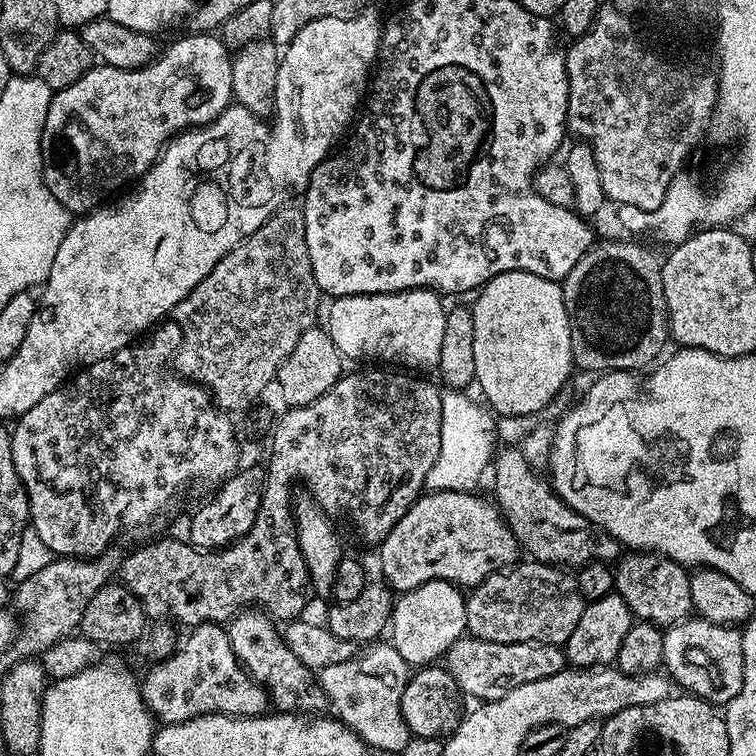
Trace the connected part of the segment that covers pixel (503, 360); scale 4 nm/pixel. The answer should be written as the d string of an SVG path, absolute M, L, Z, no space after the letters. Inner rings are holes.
M503 272L479 289L476 298L476 304L471 305L475 381L488 398L487 405L500 416L529 416L543 411L574 370L563 287L555 280L538 278L529 272Z

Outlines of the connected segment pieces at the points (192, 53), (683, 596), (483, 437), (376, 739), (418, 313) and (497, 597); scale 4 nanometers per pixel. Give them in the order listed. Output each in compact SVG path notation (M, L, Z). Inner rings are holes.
M184 34L181 40L174 41L165 52L163 49L163 51L157 55L156 59L153 60L151 64L147 64L145 68L109 68L107 66L93 66L85 76L78 78L78 82L74 82L70 86L59 89L59 91L53 95L50 106L48 107L46 122L42 130L42 138L40 139L40 157L44 163L42 179L46 182L50 194L54 194L54 198L58 198L58 202L62 202L62 206L70 214L87 214L101 207L101 205L107 201L104 199L106 199L111 192L116 192L119 188L124 187L124 189L127 189L133 182L139 181L141 176L145 176L145 174L152 169L152 163L158 159L161 152L164 150L164 145L167 144L169 140L179 136L182 132L187 132L190 128L198 128L201 124L209 124L211 120L221 116L233 103L232 58L233 53L219 35Z
M632 550L621 555L614 571L615 595L624 599L637 621L671 626L681 624L693 615L689 569L676 560L671 560L669 556L662 556L658 552Z
M448 390L441 395L442 422L440 423L440 449L434 466L430 466L427 487L431 491L472 492L480 475L489 471L498 444L496 420L483 403L475 404L463 391Z
M380 646L369 647L369 652L361 651L354 660L319 669L318 679L331 711L355 730L369 749L399 754L410 737L402 716L402 692L410 676L404 673L406 665L395 648L376 647Z
M413 288L410 292L389 292L378 296L337 296L331 301L332 305L327 305L326 316L328 312L328 324L326 323L326 331L328 337L334 342L334 346L338 346L341 356L352 360L368 360L364 362L384 362L380 360L396 360L401 356L408 364L421 364L424 368L435 369L438 364L438 354L442 350L442 326L446 326L446 304L440 300L441 297L435 291L425 290L423 288Z
M528 558L490 574L467 593L467 631L486 642L563 646L574 634L585 603L575 575L567 567Z

